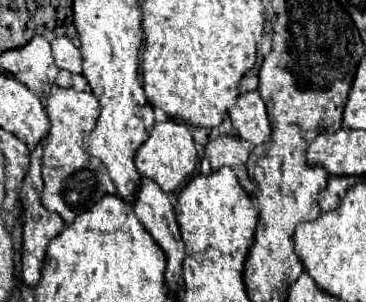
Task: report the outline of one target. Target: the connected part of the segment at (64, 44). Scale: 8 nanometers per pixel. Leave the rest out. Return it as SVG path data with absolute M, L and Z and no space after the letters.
M59 36L59 38L51 40L51 52L53 52L55 66L59 70L67 70L67 72L73 72L73 74L81 74L81 54L73 46L71 38Z

